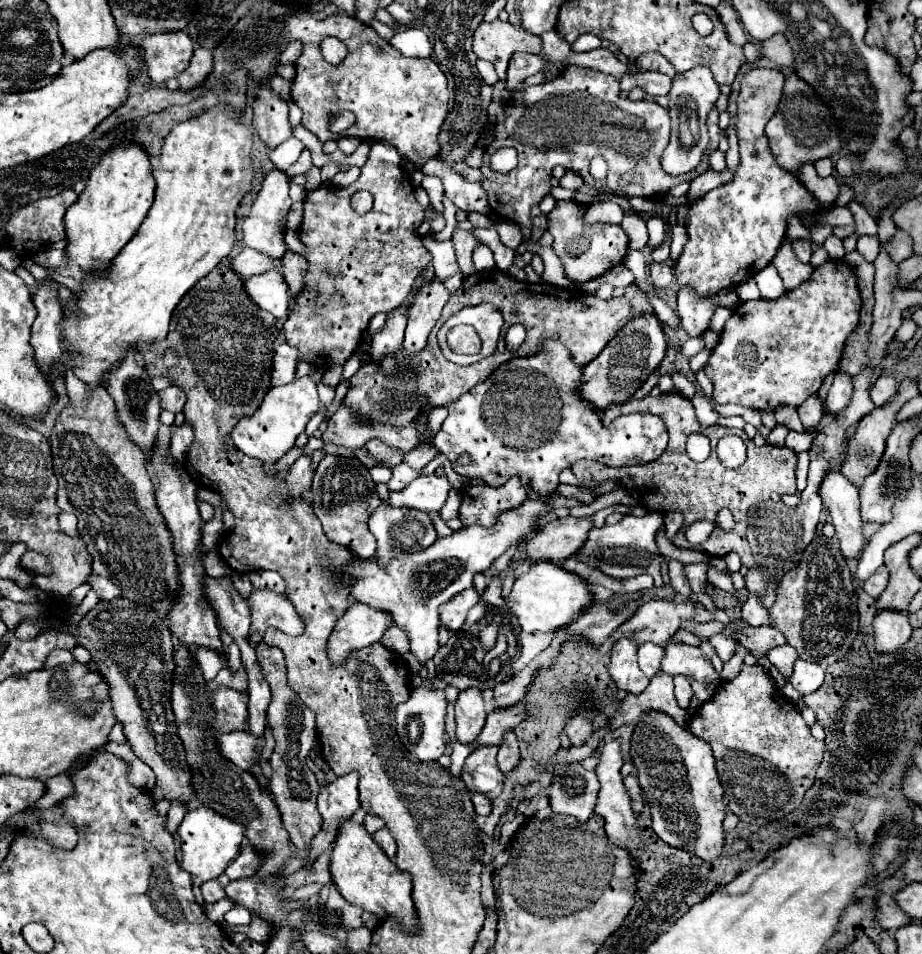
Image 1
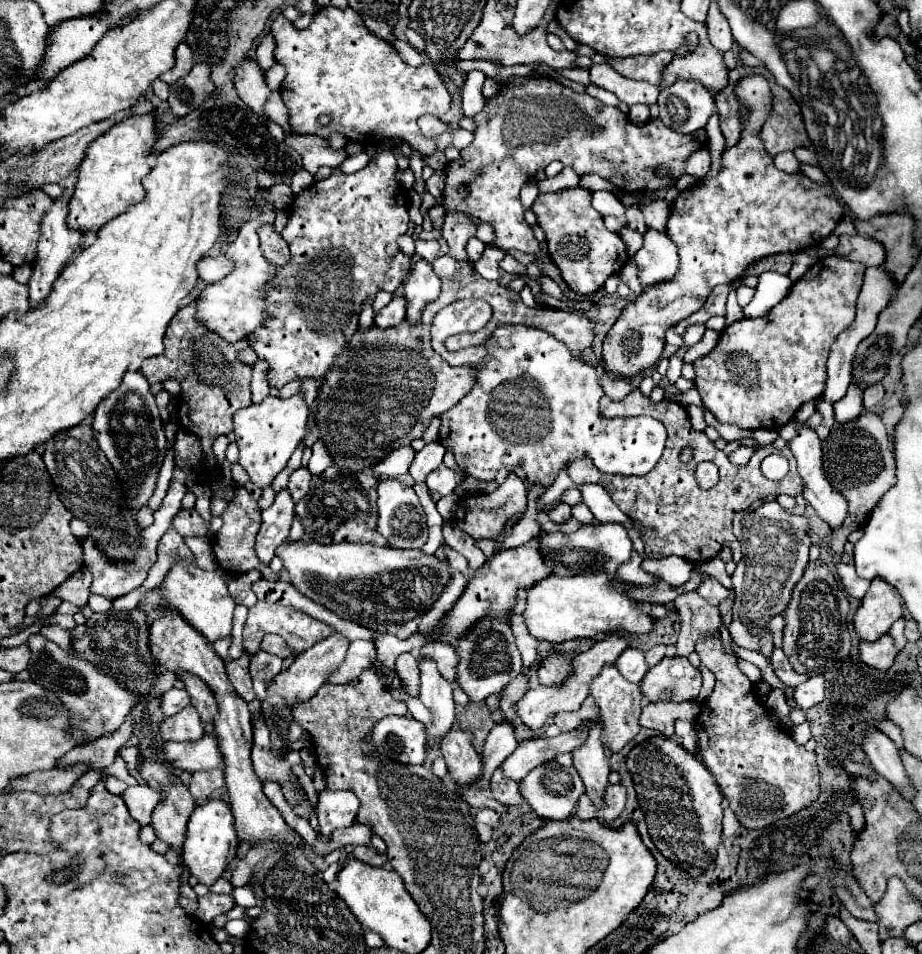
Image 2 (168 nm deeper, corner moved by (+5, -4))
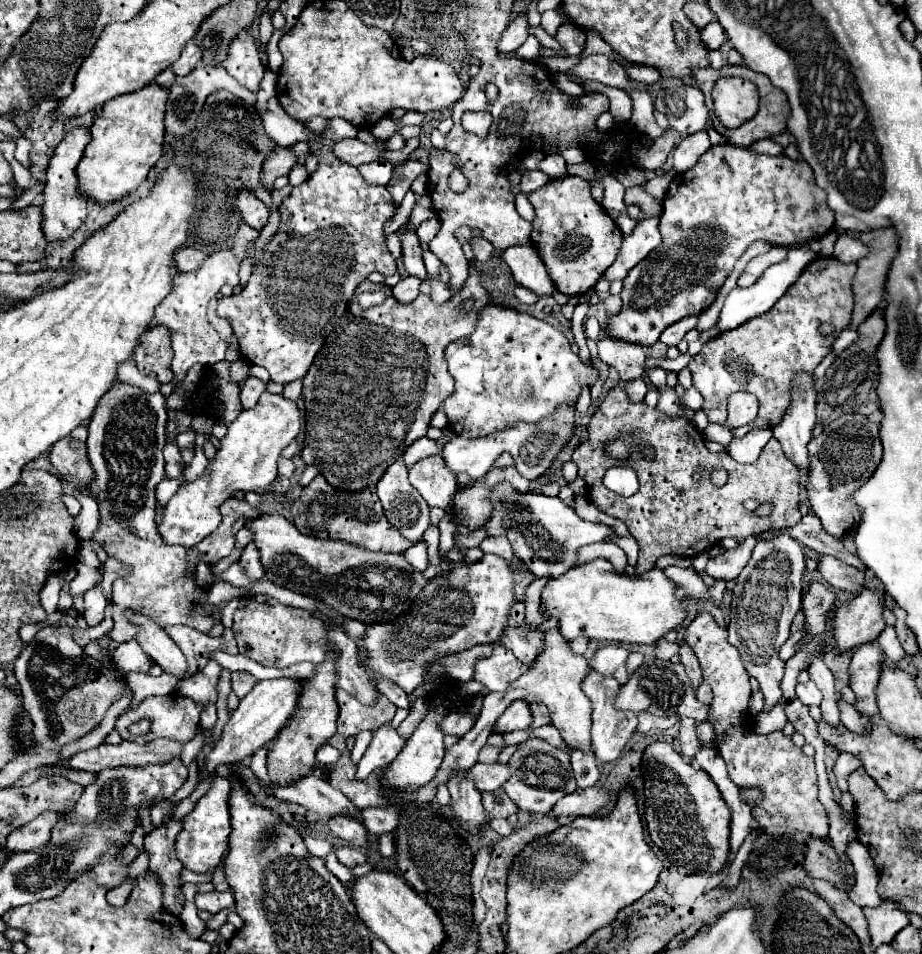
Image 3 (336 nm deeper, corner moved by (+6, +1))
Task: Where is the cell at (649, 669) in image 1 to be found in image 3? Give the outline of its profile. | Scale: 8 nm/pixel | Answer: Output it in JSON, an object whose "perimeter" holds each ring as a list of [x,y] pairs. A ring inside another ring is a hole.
{"perimeter":[[[602,646],[594,652],[592,660],[590,660],[590,668],[596,670],[598,674],[604,676],[612,676],[616,678],[620,684],[624,684],[628,680],[628,672],[626,672],[626,658],[628,658],[628,650],[624,650],[622,646]]]}

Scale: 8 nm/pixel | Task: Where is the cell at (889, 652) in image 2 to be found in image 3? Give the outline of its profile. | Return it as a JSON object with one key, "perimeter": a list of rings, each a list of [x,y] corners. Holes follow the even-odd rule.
{"perimeter":[[[862,644],[854,650],[850,660],[850,688],[856,694],[854,708],[864,718],[878,716],[874,688],[878,684],[880,666],[884,660],[884,652],[876,644]]]}

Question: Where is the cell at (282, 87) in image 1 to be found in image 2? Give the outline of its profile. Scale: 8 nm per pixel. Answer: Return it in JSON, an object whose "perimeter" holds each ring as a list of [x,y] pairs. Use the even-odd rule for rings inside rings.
{"perimeter":[[[267,33],[261,41],[261,45],[257,47],[257,63],[261,69],[271,69],[275,65],[275,57],[273,57],[273,47],[275,41],[271,37],[271,33]]]}

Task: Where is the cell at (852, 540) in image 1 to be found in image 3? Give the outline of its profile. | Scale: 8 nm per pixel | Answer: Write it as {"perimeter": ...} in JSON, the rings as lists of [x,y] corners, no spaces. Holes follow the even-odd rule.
{"perimeter":[[[796,372],[792,378],[792,400],[782,420],[772,428],[774,438],[782,444],[786,458],[808,470],[808,442],[816,424],[816,384],[808,372]]]}

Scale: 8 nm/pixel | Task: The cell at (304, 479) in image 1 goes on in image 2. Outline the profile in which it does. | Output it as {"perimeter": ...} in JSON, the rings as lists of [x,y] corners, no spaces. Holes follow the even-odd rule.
{"perimeter":[[[285,487],[277,493],[275,503],[263,511],[263,523],[255,545],[257,557],[263,563],[269,565],[275,555],[275,549],[287,539],[293,515],[295,515],[295,501],[291,499],[289,489]]]}

